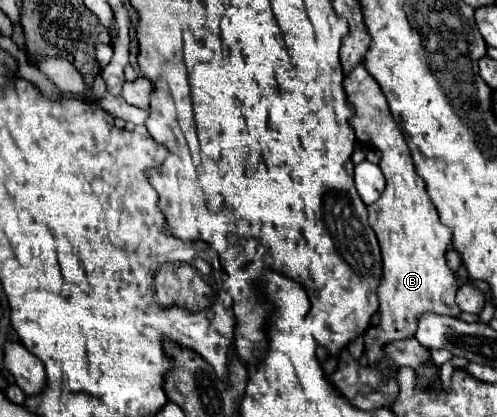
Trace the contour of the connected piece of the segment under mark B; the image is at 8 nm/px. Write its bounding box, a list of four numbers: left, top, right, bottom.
[344,65,462,367]

